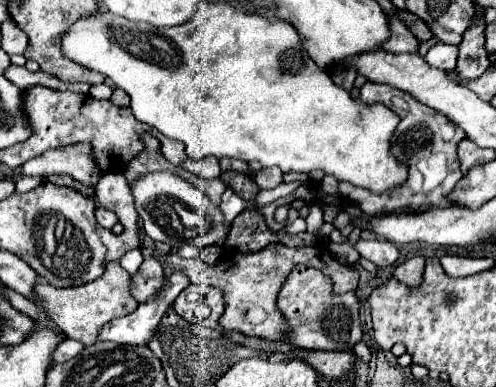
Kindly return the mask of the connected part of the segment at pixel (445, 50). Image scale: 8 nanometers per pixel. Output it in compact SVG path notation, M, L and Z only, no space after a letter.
M437 42L435 46L429 48L425 60L427 60L431 66L443 70L443 72L449 72L449 70L453 70L455 64L457 64L457 54L459 54L457 46L447 46L447 44L443 44L443 42Z

